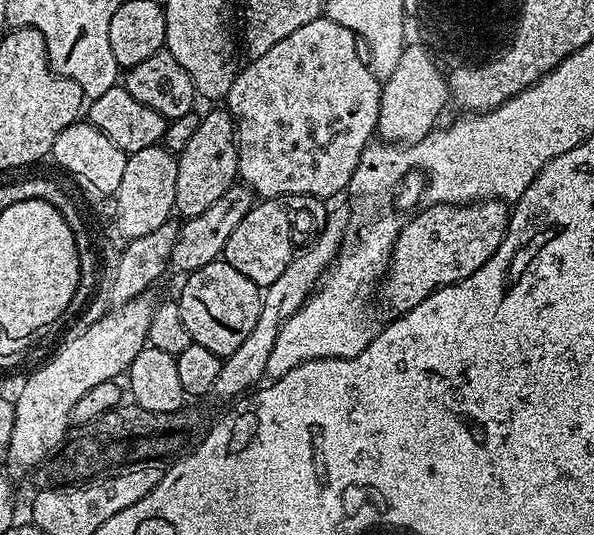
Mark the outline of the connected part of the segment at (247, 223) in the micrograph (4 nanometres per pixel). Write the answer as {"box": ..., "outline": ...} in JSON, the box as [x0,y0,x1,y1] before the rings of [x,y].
{"box":[222,196,330,288],"outline":[[[279,196],[253,203],[246,218],[234,226],[234,234],[230,234],[222,253],[223,260],[234,266],[238,274],[246,274],[257,288],[268,288],[290,266],[298,252],[296,244],[303,245],[309,238],[320,235],[330,219],[330,211],[324,204],[327,203],[319,196]]]}

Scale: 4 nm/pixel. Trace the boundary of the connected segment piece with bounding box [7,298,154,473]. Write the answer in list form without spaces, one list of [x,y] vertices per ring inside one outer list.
[[[148,298],[128,300],[113,307],[94,326],[83,329],[73,340],[68,340],[24,385],[20,397],[15,397],[14,434],[8,447],[9,469],[31,473],[46,457],[63,445],[70,431],[74,402],[98,386],[98,382],[116,380],[127,373],[137,354],[148,344],[152,321],[153,301]]]

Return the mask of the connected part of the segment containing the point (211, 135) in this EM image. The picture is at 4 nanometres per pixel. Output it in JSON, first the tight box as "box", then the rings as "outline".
{"box":[176,112,240,217],"outline":[[[208,112],[200,116],[198,130],[178,153],[178,182],[176,183],[176,207],[181,217],[197,216],[210,210],[226,190],[237,183],[240,171],[240,150],[231,112]]]}

